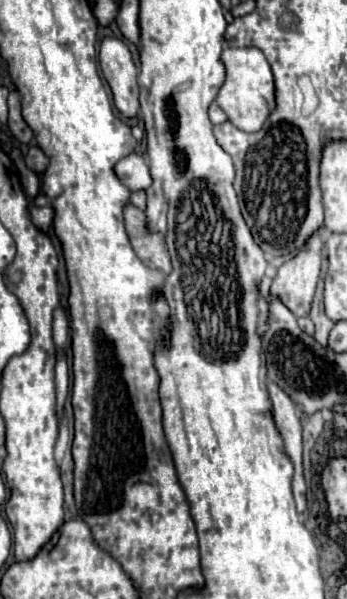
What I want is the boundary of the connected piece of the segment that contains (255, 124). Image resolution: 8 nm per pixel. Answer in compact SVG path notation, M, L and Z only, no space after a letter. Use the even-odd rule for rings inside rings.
M225 48L221 60L225 64L227 78L219 90L217 104L239 130L257 132L269 116L269 110L273 110L273 74L269 62L257 48Z

